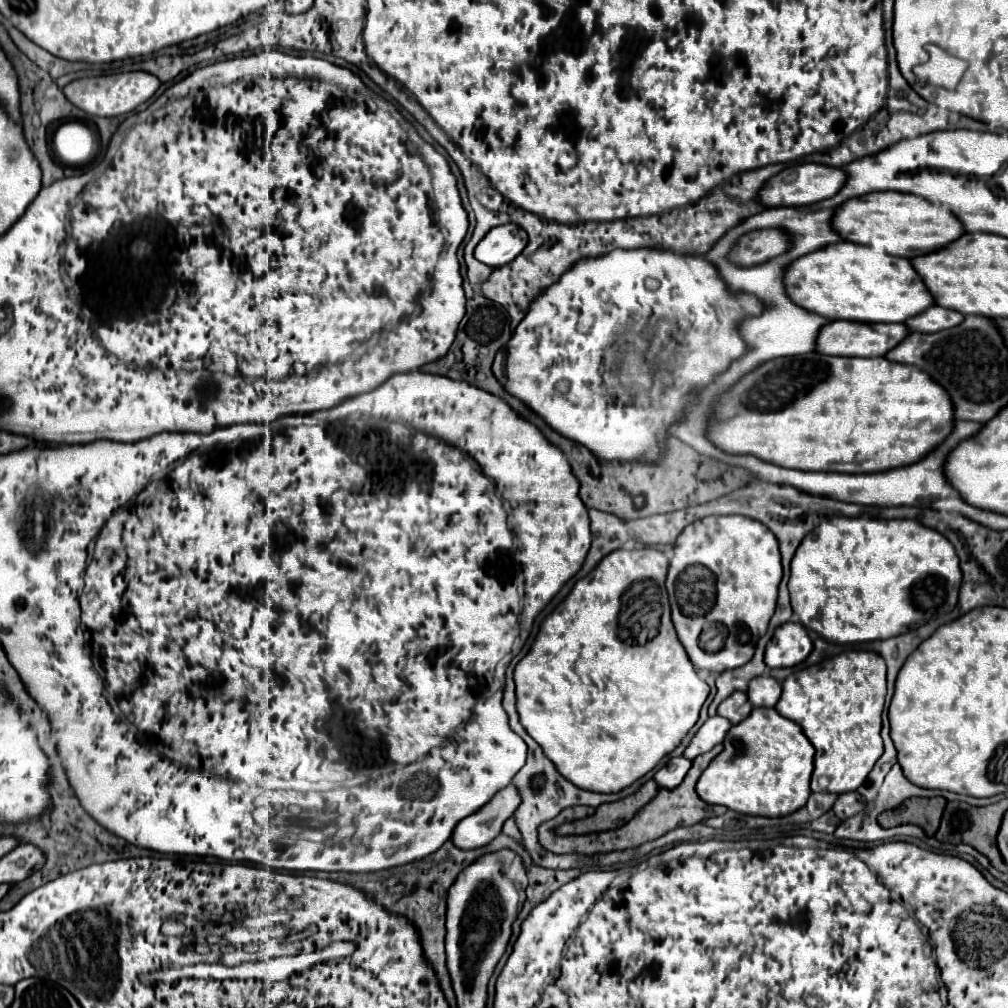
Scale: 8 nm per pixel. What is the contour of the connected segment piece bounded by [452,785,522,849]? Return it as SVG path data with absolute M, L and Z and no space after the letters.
M506 785L488 801L488 805L460 821L452 833L454 845L460 849L476 849L490 843L502 831L504 821L514 815L520 803L522 797L518 789L514 785Z

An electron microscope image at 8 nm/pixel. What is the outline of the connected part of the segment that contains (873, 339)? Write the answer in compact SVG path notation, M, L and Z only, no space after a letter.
M832 321L820 331L818 353L824 355L842 355L842 357L884 357L900 341L910 335L906 325L864 325L860 321Z

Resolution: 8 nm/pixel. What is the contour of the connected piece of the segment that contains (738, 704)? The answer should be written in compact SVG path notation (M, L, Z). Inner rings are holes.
M732 693L718 707L718 715L720 717L726 717L734 725L740 723L742 719L746 719L750 711L752 711L752 703L748 701L748 695L746 693Z

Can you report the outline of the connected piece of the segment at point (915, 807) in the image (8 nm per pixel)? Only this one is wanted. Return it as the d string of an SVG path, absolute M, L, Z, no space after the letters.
M912 797L912 799L906 799L900 807L892 809L892 811L884 811L878 817L878 823L882 827L896 827L902 823L914 823L914 825L920 825L926 831L926 835L934 835L938 831L936 805L938 805L938 821L940 821L940 815L946 805L944 797L938 797L938 799L936 797L934 799Z

